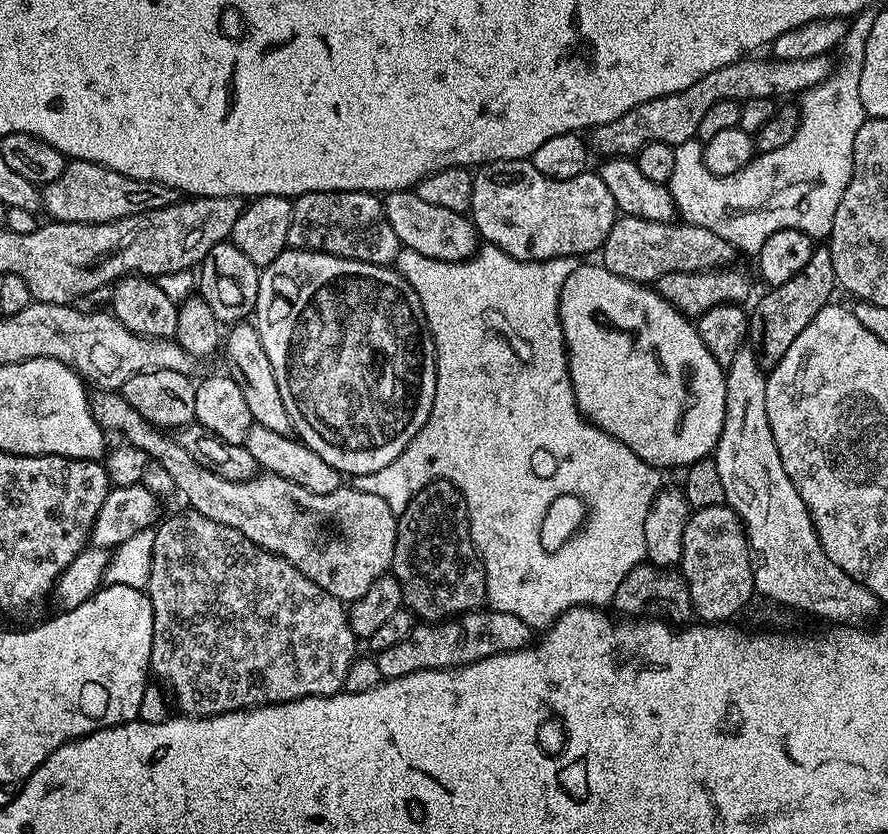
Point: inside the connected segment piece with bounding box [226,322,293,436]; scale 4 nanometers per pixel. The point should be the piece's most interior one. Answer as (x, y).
(251, 367)

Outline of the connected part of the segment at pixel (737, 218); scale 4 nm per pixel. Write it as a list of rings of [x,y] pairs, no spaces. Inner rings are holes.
[[[862,14],[848,24],[848,32],[842,41],[844,65],[833,76],[831,73],[820,83],[813,84],[799,97],[800,124],[796,127],[794,138],[790,138],[786,146],[759,153],[752,163],[733,176],[715,176],[703,166],[676,167],[666,187],[676,203],[681,221],[710,230],[723,240],[729,240],[733,249],[740,251],[741,248],[744,252],[752,252],[751,254],[759,253],[762,242],[766,242],[766,238],[778,230],[798,230],[813,238],[827,238],[832,235],[838,202],[842,202],[842,194],[852,177],[854,138],[858,138],[858,130],[866,119],[859,97],[859,74],[863,66],[864,43],[870,34],[872,19],[871,15]]]

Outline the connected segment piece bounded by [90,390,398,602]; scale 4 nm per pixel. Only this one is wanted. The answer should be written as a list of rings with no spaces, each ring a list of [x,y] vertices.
[[[96,390],[91,393],[92,417],[99,422],[105,433],[121,432],[129,445],[142,450],[151,461],[162,465],[176,483],[176,492],[188,499],[187,507],[206,518],[214,518],[246,534],[250,542],[262,546],[267,552],[286,558],[306,578],[313,580],[322,590],[336,596],[342,602],[351,602],[362,598],[369,592],[376,581],[391,569],[394,550],[396,549],[397,513],[386,506],[383,495],[376,492],[359,492],[356,488],[341,486],[337,492],[330,494],[314,494],[294,482],[281,476],[258,474],[253,480],[246,482],[230,482],[194,462],[194,458],[183,447],[175,435],[161,430],[151,424],[134,406],[130,406],[127,398],[116,390]]]

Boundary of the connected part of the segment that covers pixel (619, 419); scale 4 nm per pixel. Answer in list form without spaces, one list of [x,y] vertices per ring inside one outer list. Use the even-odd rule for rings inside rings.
[[[581,263],[566,278],[560,291],[560,325],[564,331],[564,347],[568,358],[568,380],[572,384],[572,396],[576,399],[577,409],[589,425],[595,426],[603,435],[611,436],[620,443],[621,449],[632,453],[635,459],[657,469],[676,468],[693,464],[696,460],[703,460],[715,449],[718,438],[722,434],[722,422],[726,410],[726,372],[706,350],[702,338],[696,333],[696,325],[689,317],[682,315],[674,306],[670,306],[651,287],[623,280],[610,270],[606,270],[599,263]]]

